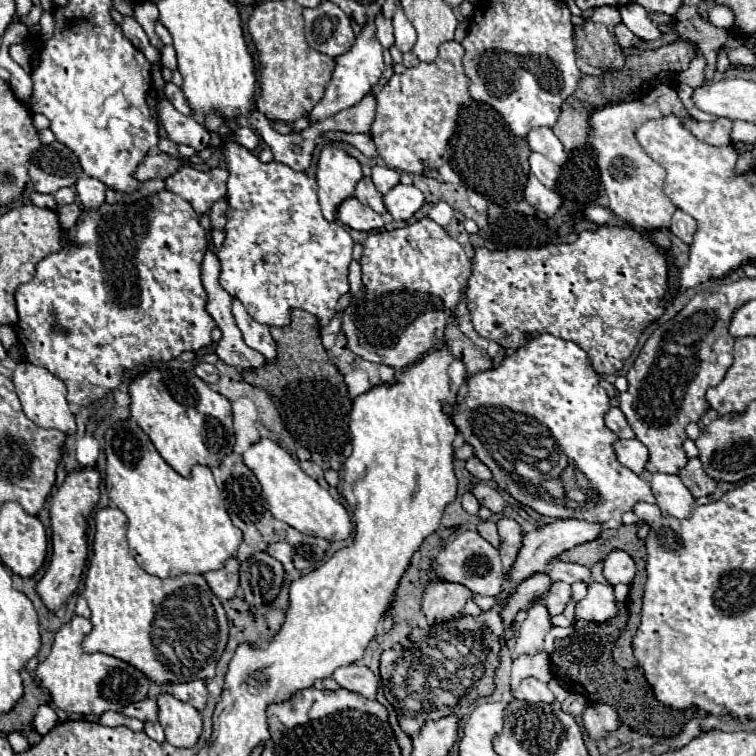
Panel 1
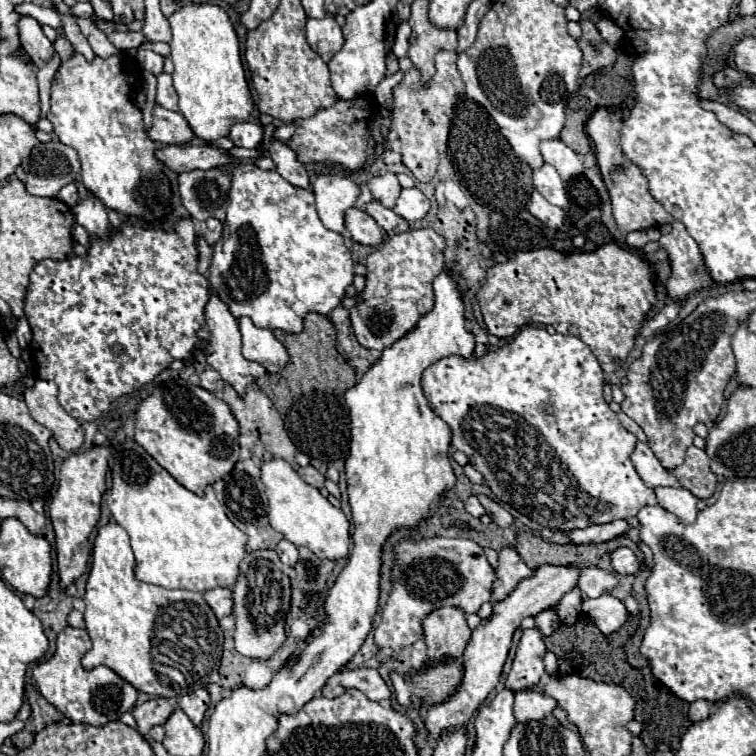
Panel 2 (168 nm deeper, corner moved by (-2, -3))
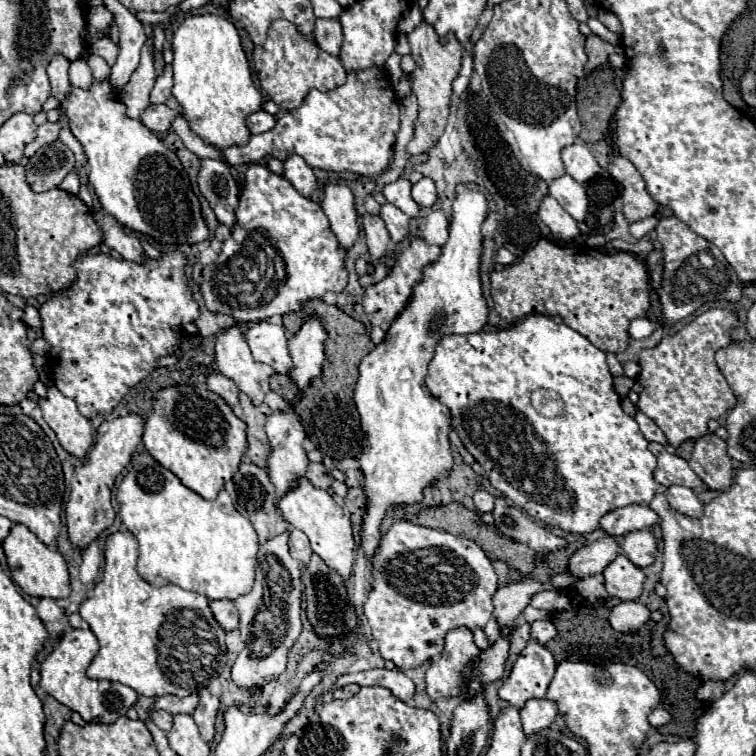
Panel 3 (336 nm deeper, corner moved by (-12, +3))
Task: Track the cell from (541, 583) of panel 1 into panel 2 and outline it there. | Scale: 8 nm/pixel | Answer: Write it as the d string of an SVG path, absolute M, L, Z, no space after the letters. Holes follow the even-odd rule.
M542 565L534 571L532 577L524 579L504 601L494 603L494 611L488 619L484 619L474 631L472 639L468 641L464 655L462 655L462 683L458 685L458 691L450 695L450 699L444 699L438 705L432 705L426 717L426 729L430 733L430 741L436 741L444 731L460 729L474 713L476 709L486 701L488 693L496 687L498 677L502 673L502 665L508 657L508 649L512 643L512 635L518 629L520 621L524 617L534 617L540 611L558 605L562 595L572 591L578 585L580 567L558 567L558 565Z

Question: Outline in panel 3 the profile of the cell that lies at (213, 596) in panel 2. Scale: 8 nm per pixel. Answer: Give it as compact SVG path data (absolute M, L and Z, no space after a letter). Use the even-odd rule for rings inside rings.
M220 599L220 601L210 601L210 609L216 617L216 621L226 629L226 631L232 631L232 629L238 629L238 609L234 605L234 601L230 599Z

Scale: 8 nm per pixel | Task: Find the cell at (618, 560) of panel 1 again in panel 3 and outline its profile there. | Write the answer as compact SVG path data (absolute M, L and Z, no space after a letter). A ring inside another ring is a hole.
M640 529L624 535L624 543L620 545L622 555L626 555L634 565L648 567L654 563L656 555L656 539L650 529Z

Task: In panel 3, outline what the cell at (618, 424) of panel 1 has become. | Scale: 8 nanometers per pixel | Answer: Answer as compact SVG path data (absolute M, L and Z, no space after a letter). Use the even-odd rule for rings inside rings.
M636 413L634 415L634 419L636 419L636 423L640 425L640 431L644 433L644 437L648 439L648 441L656 441L656 443L662 443L662 445L666 445L666 437L664 437L664 433L660 431L660 427L650 419L650 417L646 417L644 413Z

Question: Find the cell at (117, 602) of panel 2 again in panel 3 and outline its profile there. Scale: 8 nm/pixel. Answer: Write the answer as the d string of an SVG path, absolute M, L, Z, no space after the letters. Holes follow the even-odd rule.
M116 531L108 535L104 557L104 575L96 583L92 595L80 605L82 619L88 621L90 629L100 641L100 651L90 663L86 675L92 679L124 683L136 693L148 697L162 697L168 693L186 697L196 693L200 687L206 687L214 677L218 677L226 665L226 631L214 619L208 597L180 589L178 585L154 587L144 581L136 571L138 541L130 531Z

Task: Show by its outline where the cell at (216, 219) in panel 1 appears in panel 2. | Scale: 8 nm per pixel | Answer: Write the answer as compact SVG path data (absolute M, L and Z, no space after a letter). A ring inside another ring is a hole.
M208 219L202 229L202 237L208 245L214 245L222 237L222 223L218 219Z

